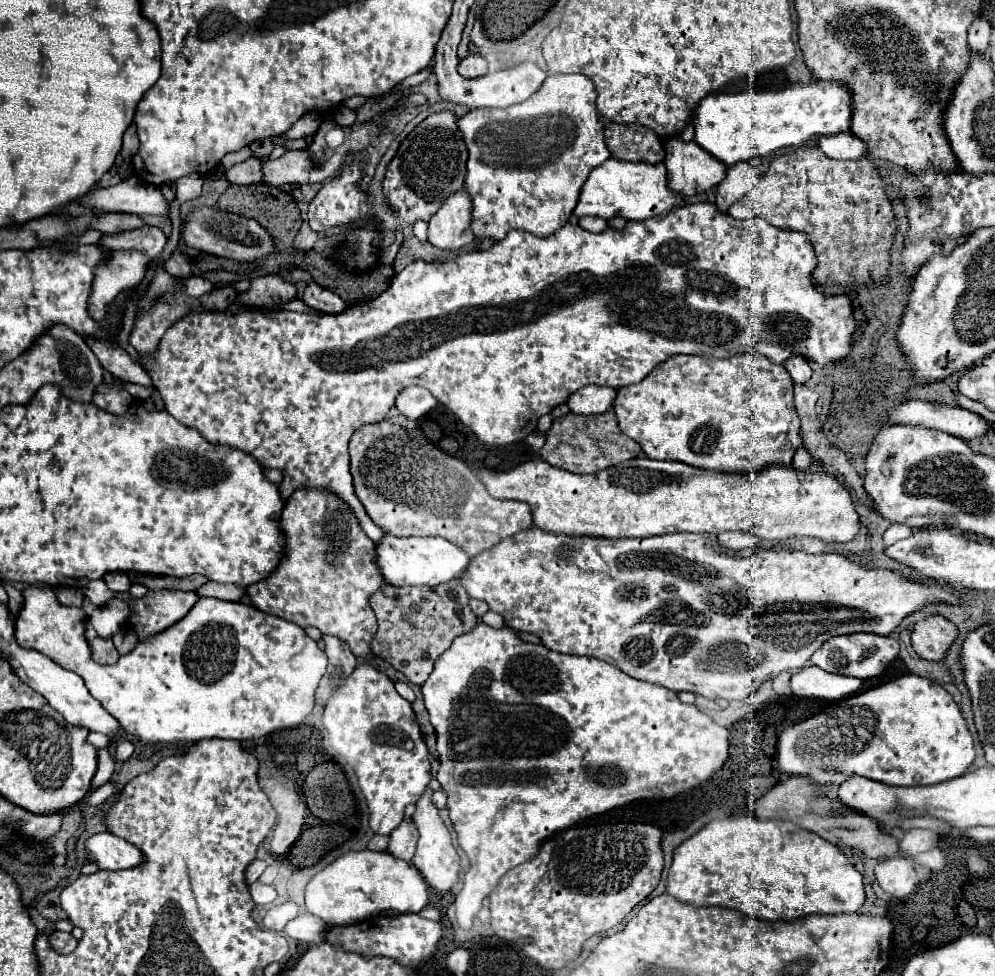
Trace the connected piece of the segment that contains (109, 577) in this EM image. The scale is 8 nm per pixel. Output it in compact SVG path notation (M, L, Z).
M115 571L115 573L105 573L105 575L103 575L103 581L107 583L107 587L109 587L111 591L127 591L129 585L131 585L129 577L127 577L125 573L119 573L119 571Z

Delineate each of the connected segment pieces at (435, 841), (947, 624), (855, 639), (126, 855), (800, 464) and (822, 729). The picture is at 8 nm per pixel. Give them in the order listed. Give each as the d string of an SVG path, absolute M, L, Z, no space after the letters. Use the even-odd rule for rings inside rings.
M431 789L423 793L423 797L417 803L417 811L413 815L413 823L419 829L419 843L417 851L413 857L413 865L421 871L425 881L439 893L447 893L453 889L453 885L459 881L459 869L461 869L461 859L451 843L451 833L445 827L445 823L439 817L439 809L431 803Z
M929 615L915 623L911 643L919 657L929 661L941 661L955 637L957 627L949 619L941 615Z
M853 633L853 635L841 635L841 637L833 637L827 643L823 643L823 647L819 647L813 657L811 663L819 663L817 667L829 671L829 673L837 673L837 675L847 675L847 677L857 677L857 679L871 679L883 673L883 669L897 657L899 653L899 643L893 637L885 637L885 635L877 635L877 633Z
M107 831L91 835L85 841L85 849L101 869L129 869L141 863L143 859L141 851L137 851L135 845Z
M799 447L797 451L795 451L795 457L793 457L793 467L795 469L807 469L809 465L811 465L811 455L803 449L803 447Z
M907 673L885 685L831 703L825 711L787 727L777 745L779 767L791 775L807 775L819 785L841 785L851 775L861 775L885 785L911 787L937 785L967 771L975 759L973 739L953 697L935 681Z

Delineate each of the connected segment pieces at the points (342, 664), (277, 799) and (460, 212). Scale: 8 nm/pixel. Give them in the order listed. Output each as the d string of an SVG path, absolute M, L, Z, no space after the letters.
M323 637L323 641L325 653L329 657L329 667L315 691L315 711L323 709L327 699L339 689L339 685L343 685L349 679L351 671L355 671L357 667L357 659L347 647L347 643L343 643L337 637Z
M273 779L261 781L263 791L269 795L279 819L277 819L277 841L271 841L273 855L285 855L291 845L299 839L301 827L305 823L305 801L297 791L285 789Z
M457 191L429 221L429 243L439 249L455 251L469 245L475 235L471 233L471 201L469 195Z

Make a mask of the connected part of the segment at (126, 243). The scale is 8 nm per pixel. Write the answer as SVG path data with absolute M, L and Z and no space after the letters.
M141 227L135 231L123 231L115 235L105 235L101 239L103 247L113 247L113 249L127 249L127 251L139 251L147 255L149 259L157 259L157 255L165 249L167 245L167 235L159 227Z

